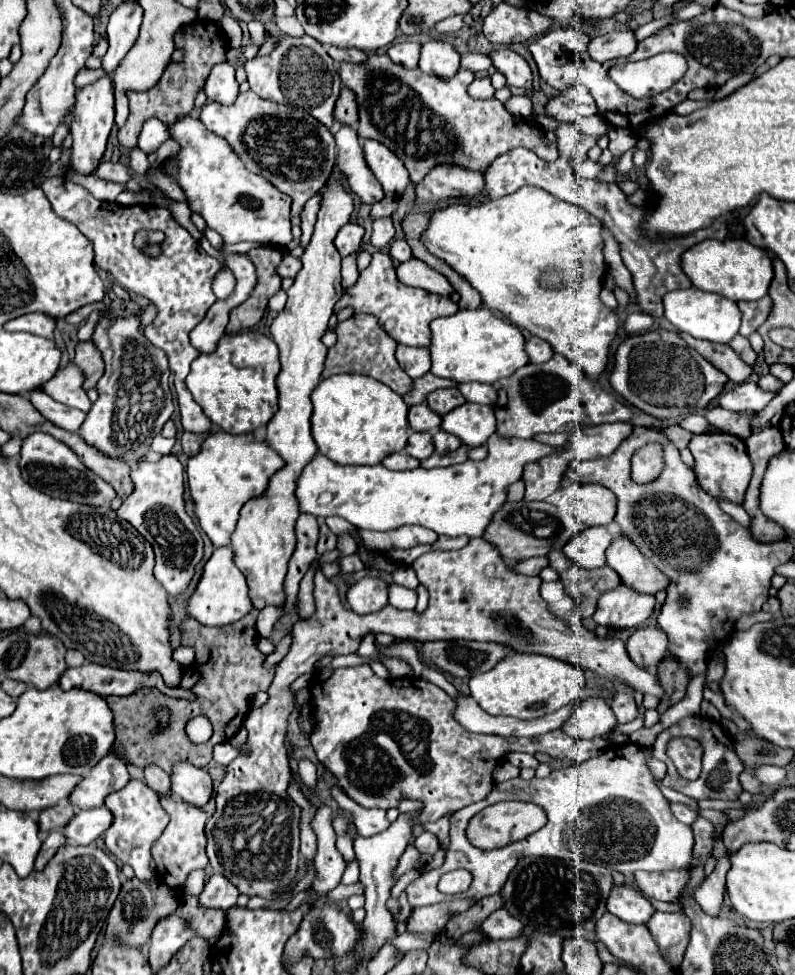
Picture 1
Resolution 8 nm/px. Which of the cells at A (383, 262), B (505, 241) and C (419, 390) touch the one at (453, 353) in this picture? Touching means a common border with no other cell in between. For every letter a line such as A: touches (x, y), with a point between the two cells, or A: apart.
A: touches (436, 318)
B: touches (512, 322)
C: touches (443, 378)

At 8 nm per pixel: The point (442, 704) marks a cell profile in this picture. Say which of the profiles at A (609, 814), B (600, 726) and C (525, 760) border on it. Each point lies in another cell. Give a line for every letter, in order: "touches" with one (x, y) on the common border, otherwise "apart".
A: touches (475, 802)
B: touches (567, 734)
C: touches (519, 752)

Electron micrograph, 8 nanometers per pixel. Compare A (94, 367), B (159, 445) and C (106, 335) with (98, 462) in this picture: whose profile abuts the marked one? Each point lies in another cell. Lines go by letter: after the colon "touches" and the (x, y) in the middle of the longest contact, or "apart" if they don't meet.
A: apart
B: apart
C: touches (100, 453)

